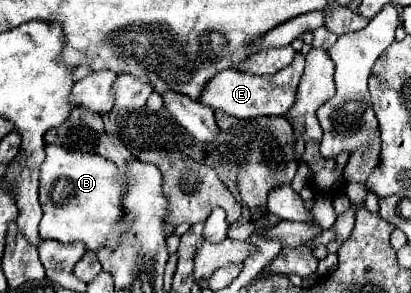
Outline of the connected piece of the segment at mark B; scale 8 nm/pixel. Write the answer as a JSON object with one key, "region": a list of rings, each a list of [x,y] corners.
{"region":[[[46,144],[44,152],[46,160],[38,166],[38,196],[44,212],[40,236],[60,242],[82,240],[88,250],[116,244],[118,232],[112,226],[122,218],[122,196],[126,192],[126,180],[118,174],[116,166],[98,154],[70,152],[62,144]]]}

